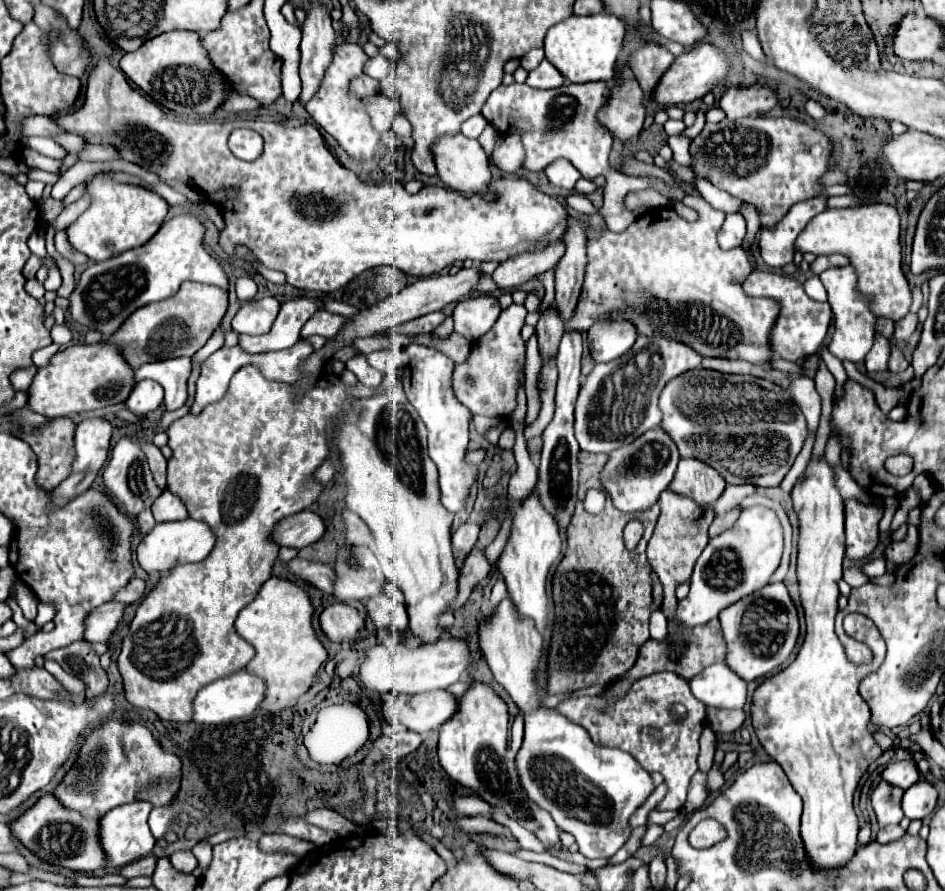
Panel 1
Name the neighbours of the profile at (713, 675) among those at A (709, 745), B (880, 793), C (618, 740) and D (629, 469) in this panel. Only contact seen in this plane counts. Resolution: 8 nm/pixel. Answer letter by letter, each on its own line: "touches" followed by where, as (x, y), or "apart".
A: apart
B: apart
C: touches (694, 695)
D: apart

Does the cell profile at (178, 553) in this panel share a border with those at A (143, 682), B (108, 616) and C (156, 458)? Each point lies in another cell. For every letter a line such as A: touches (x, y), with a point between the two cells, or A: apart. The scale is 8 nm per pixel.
A: touches (205, 556)
B: apart
C: apart

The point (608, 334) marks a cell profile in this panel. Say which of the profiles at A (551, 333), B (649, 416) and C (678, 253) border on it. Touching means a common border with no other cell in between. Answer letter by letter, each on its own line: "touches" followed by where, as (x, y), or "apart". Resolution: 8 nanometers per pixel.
A: apart
B: touches (620, 355)
C: touches (615, 320)

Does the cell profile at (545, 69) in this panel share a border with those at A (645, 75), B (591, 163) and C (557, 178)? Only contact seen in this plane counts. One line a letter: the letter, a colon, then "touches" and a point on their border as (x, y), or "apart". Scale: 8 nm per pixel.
A: apart
B: touches (544, 89)
C: apart

